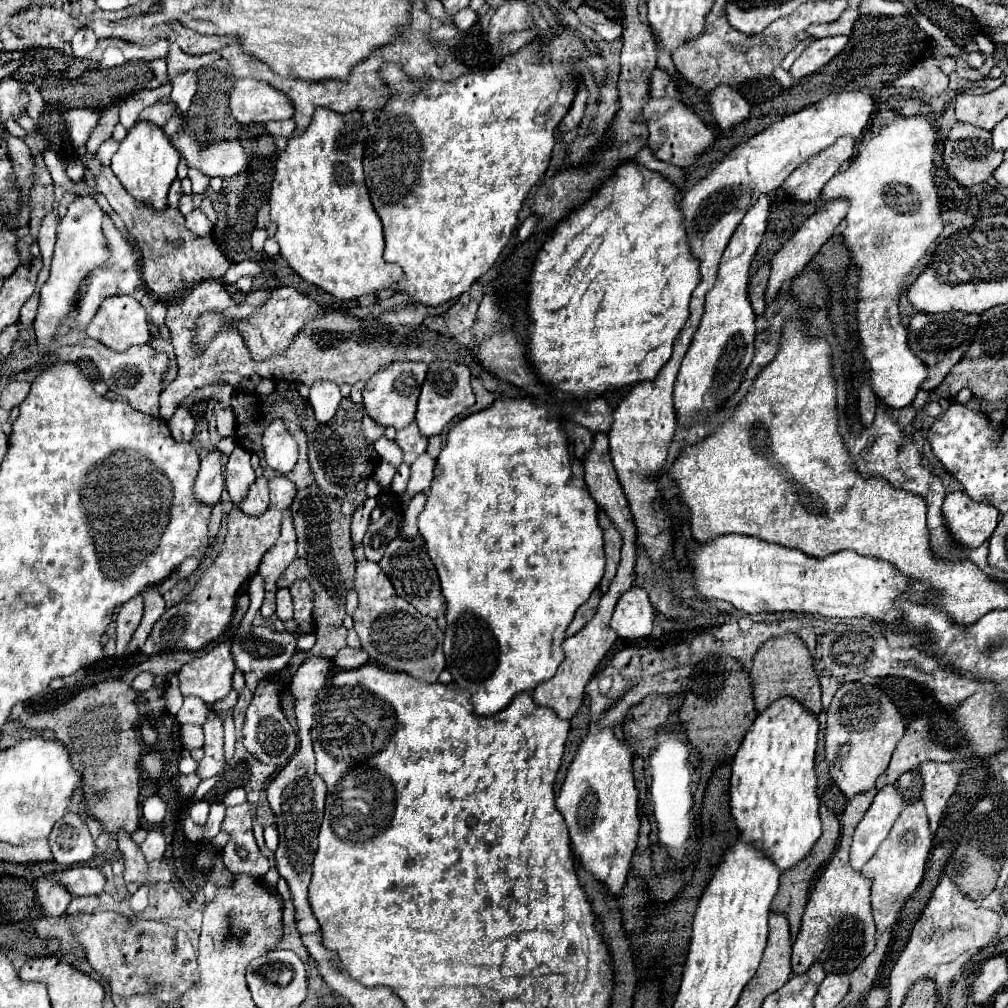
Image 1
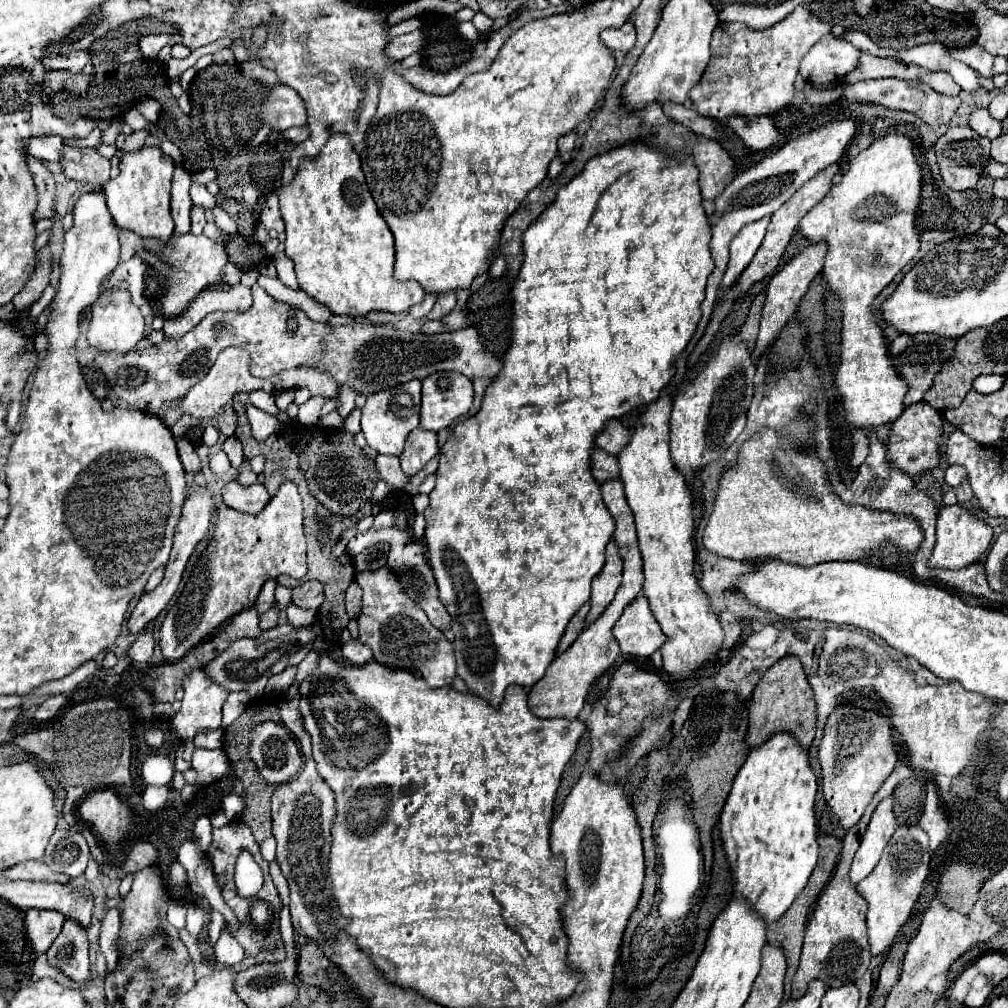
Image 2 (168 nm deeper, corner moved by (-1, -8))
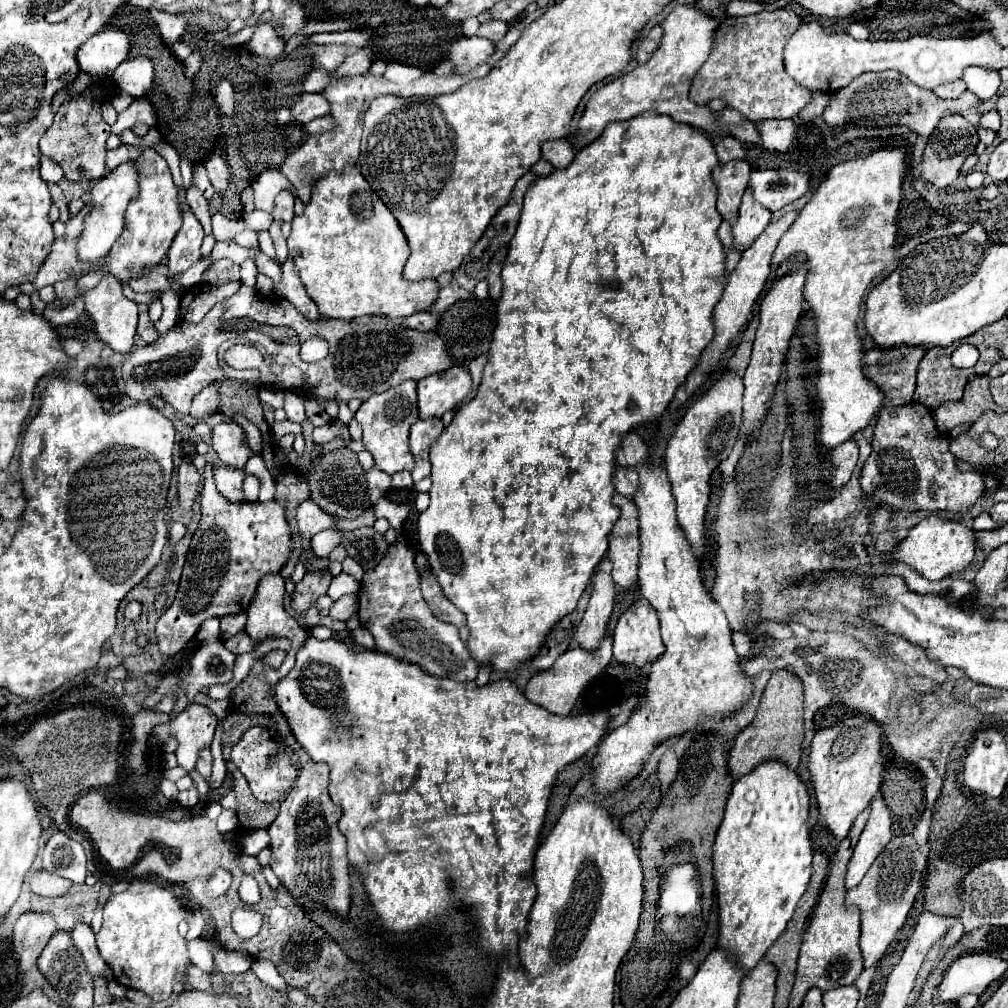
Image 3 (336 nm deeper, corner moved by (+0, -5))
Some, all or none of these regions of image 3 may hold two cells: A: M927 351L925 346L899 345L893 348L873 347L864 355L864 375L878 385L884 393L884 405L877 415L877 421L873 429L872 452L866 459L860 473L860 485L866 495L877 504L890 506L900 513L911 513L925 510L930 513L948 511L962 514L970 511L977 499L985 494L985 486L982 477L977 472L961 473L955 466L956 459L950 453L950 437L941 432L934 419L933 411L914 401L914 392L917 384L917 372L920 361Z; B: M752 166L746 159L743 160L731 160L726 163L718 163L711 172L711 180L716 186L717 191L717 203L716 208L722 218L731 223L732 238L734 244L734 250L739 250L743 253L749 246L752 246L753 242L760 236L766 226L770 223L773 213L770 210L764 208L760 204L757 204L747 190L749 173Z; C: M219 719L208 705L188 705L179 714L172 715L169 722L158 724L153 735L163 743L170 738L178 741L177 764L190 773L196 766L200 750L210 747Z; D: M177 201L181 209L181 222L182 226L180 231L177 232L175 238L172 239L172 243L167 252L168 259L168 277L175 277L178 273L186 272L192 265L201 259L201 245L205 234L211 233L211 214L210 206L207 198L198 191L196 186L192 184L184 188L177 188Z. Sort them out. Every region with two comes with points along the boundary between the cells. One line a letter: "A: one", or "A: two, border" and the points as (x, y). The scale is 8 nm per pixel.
A: two, border (913, 401), (898, 406), (883, 406)
B: two, border (746, 188), (742, 194), (736, 218), (732, 223)
C: one
D: two, border (186, 190), (185, 200), (187, 205), (205, 233)

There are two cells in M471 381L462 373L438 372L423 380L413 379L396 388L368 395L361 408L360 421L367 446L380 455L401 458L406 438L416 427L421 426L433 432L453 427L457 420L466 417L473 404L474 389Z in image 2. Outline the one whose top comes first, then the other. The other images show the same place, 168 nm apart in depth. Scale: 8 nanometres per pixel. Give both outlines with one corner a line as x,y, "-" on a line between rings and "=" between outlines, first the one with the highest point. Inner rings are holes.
438,372
422,380
420,426
439,432
466,417
473,404
472,379
462,373
=
413,379
396,388
368,395
365,405
361,408
360,421
367,446
372,447
380,455
394,455
401,458
406,438
413,429
420,426
421,399
420,379

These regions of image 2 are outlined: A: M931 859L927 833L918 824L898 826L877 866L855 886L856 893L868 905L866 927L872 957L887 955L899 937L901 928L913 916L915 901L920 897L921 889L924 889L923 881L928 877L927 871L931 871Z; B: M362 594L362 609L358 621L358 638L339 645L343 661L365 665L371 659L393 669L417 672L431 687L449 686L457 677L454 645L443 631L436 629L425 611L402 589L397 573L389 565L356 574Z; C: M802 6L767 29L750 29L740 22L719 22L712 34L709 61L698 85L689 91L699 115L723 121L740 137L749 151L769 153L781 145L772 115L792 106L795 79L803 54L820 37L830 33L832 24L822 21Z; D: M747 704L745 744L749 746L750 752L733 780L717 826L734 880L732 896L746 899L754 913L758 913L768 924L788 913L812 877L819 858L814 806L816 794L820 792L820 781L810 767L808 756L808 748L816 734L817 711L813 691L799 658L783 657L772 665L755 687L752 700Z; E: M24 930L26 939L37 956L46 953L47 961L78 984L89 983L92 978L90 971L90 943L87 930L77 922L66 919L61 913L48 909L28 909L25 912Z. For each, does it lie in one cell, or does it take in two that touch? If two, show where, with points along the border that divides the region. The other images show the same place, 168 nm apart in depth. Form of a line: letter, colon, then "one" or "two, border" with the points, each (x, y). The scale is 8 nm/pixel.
A: one
B: two, border (357, 638), (372, 650), (374, 658)
C: two, border (771, 116), (764, 114), (746, 117), (735, 115), (729, 116), (723, 121)
D: two, border (807, 749), (801, 746), (788, 732), (781, 731), (773, 734), (765, 742), (750, 750)
E: two, border (66, 919), (56, 936), (46, 952)

